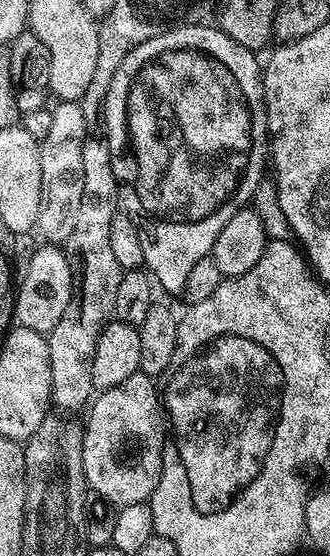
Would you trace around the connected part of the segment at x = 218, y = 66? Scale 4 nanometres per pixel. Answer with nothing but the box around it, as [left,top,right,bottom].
[101,24,269,296]

